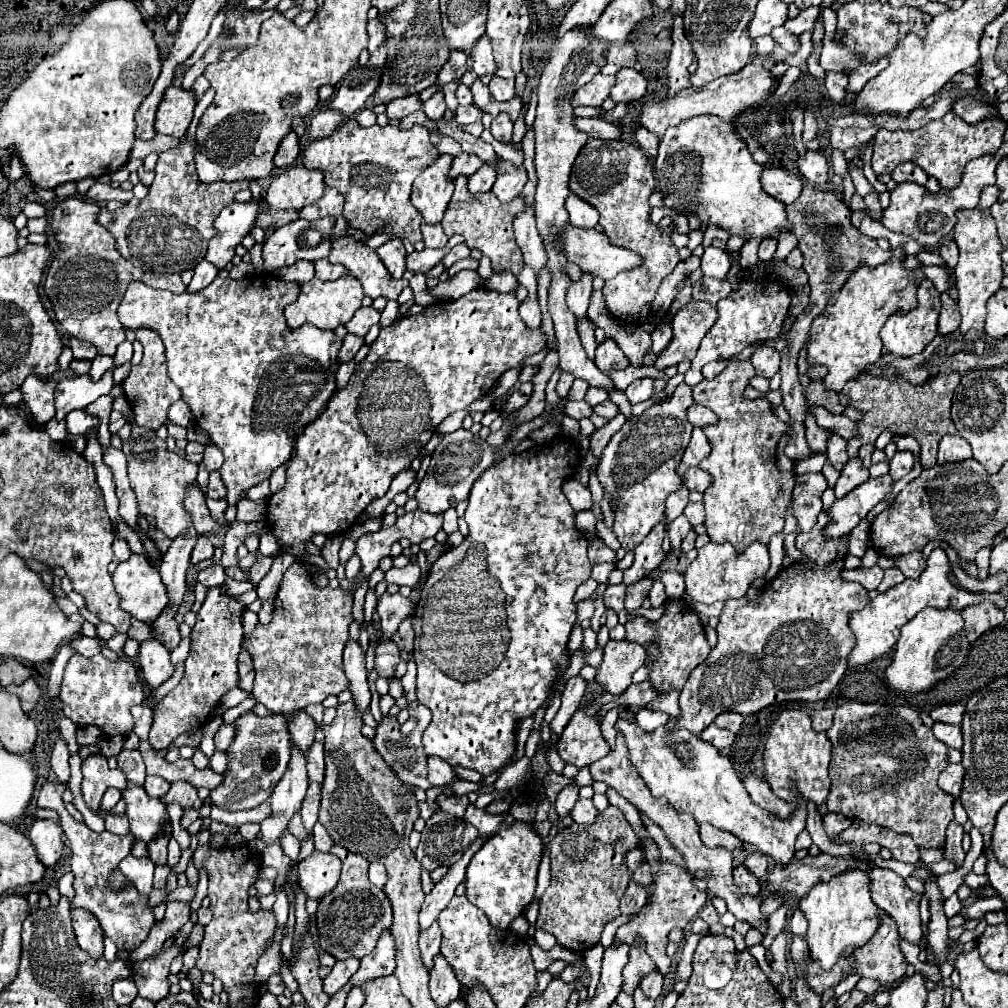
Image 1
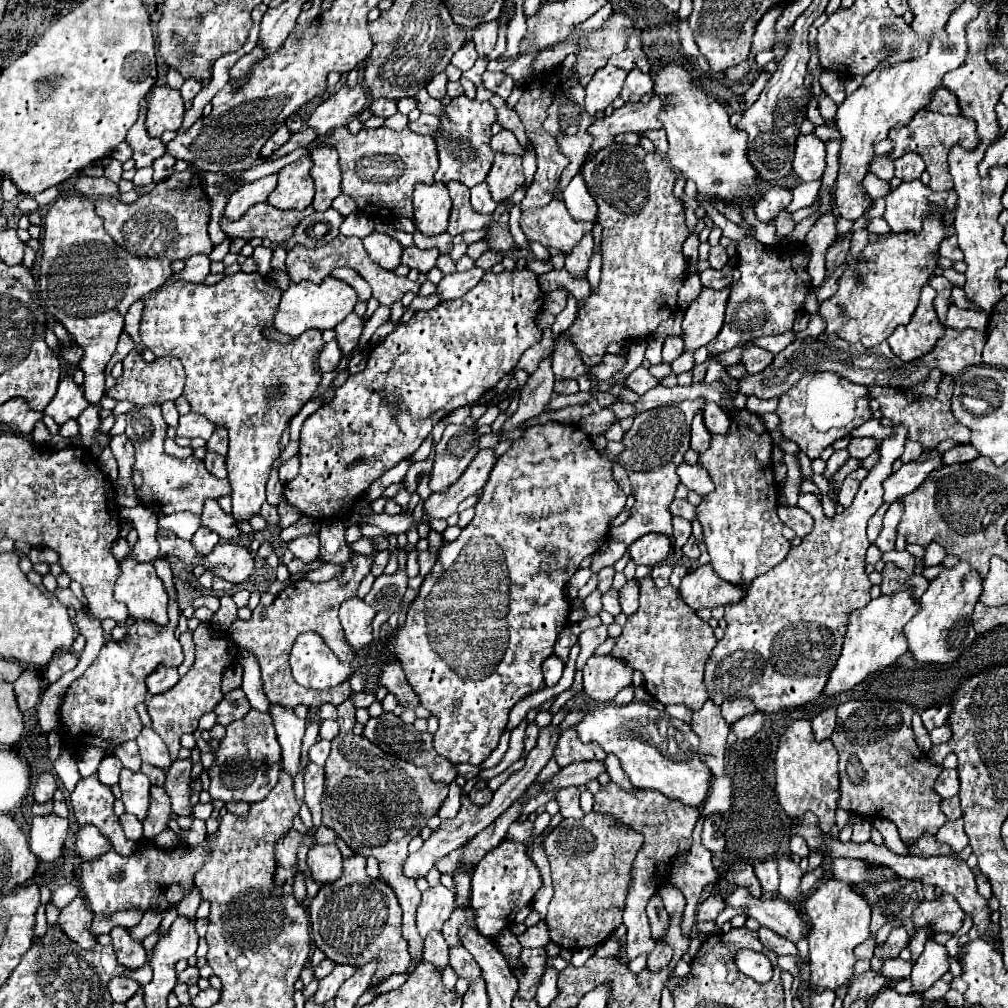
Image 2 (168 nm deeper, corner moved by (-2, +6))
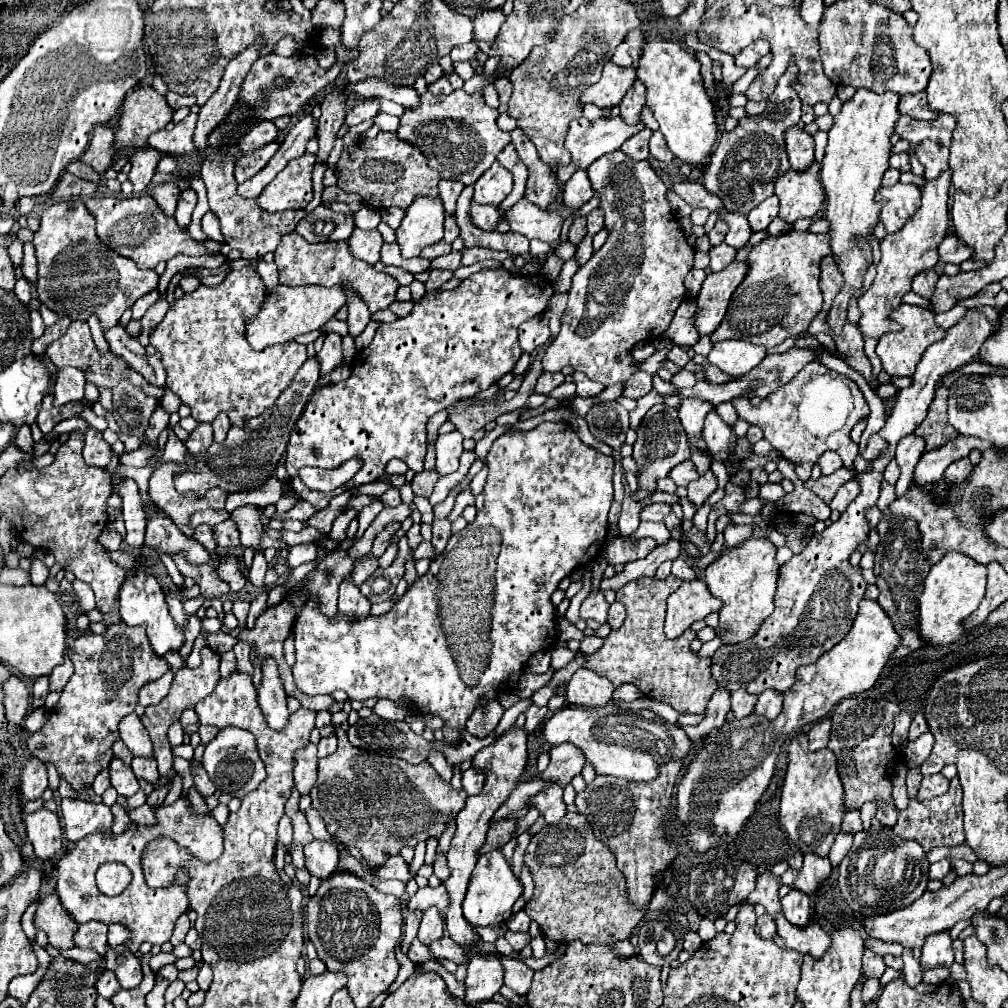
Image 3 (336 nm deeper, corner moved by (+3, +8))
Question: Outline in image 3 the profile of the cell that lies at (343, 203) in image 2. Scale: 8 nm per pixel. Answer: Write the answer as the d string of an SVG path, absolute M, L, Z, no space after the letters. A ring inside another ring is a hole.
M367 206L361 207L355 213L355 226L360 229L373 229L381 222L379 211L373 210Z

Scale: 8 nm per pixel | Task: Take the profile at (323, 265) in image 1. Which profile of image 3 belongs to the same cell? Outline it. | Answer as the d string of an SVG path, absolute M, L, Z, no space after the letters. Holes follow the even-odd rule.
M348 300L348 320L346 322L348 322L350 336L356 338L358 334L362 334L362 330L370 322L368 308L364 308L364 304L360 304L360 300Z

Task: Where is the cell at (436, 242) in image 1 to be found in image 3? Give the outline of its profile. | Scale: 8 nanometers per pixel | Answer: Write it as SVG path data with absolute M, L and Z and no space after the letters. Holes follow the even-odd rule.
M444 240L442 242L438 242L438 244L432 244L432 246L428 246L428 248L424 248L424 252L420 254L422 258L426 258L426 260L434 260L434 258L438 258L438 256L444 256L444 254L448 254L452 248L450 248L450 244L446 244Z

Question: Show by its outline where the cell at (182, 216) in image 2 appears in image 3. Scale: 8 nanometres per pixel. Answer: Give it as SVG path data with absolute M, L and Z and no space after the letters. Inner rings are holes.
M138 196L138 198L90 198L86 200L88 212L96 220L96 234L100 240L114 250L116 254L130 258L136 262L138 268L150 270L156 268L158 262L166 262L176 254L188 256L204 256L208 254L206 246L194 242L186 230L182 230L174 218L166 218L160 206L152 196Z

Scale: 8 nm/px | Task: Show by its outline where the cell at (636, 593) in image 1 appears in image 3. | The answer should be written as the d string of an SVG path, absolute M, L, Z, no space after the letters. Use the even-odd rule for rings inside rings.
M614 602L614 604L610 606L610 610L608 610L608 620L606 620L606 624L608 624L612 630L616 630L616 628L622 626L624 618L626 618L624 606L622 606L620 602Z

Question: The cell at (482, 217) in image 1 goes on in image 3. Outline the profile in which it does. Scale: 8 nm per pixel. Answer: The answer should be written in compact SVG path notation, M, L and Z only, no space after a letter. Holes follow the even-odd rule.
M440 180L438 188L440 188L440 200L444 204L444 210L446 212L454 212L456 200L458 200L460 192L464 190L464 184L460 184L456 180Z

